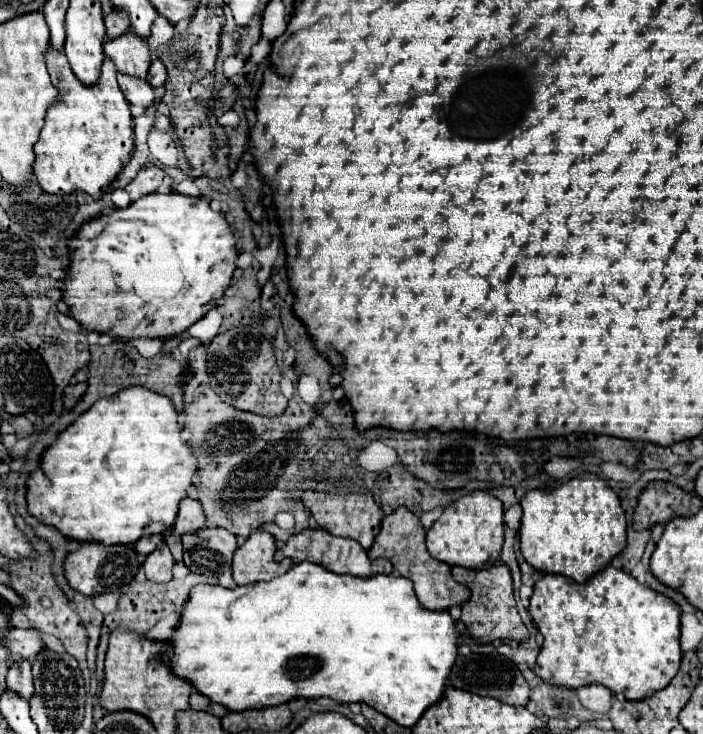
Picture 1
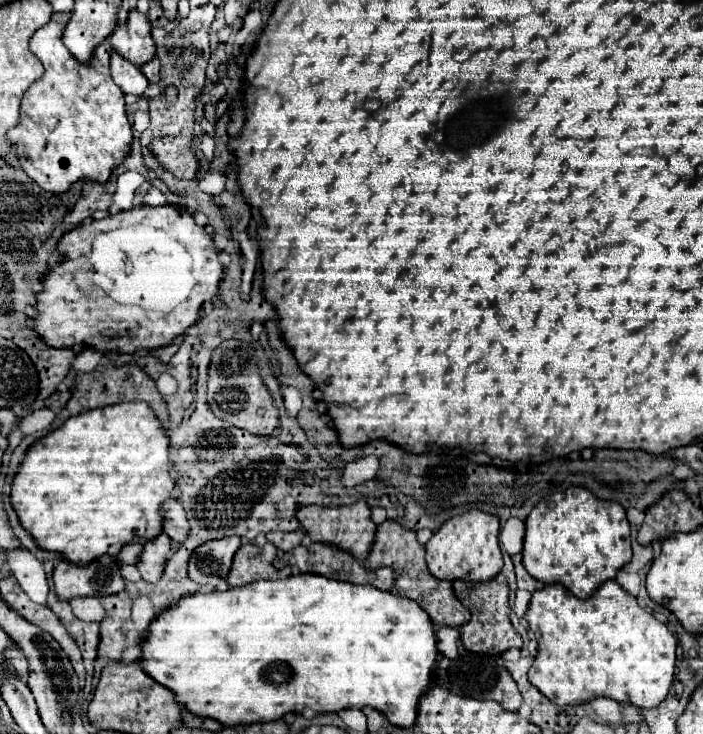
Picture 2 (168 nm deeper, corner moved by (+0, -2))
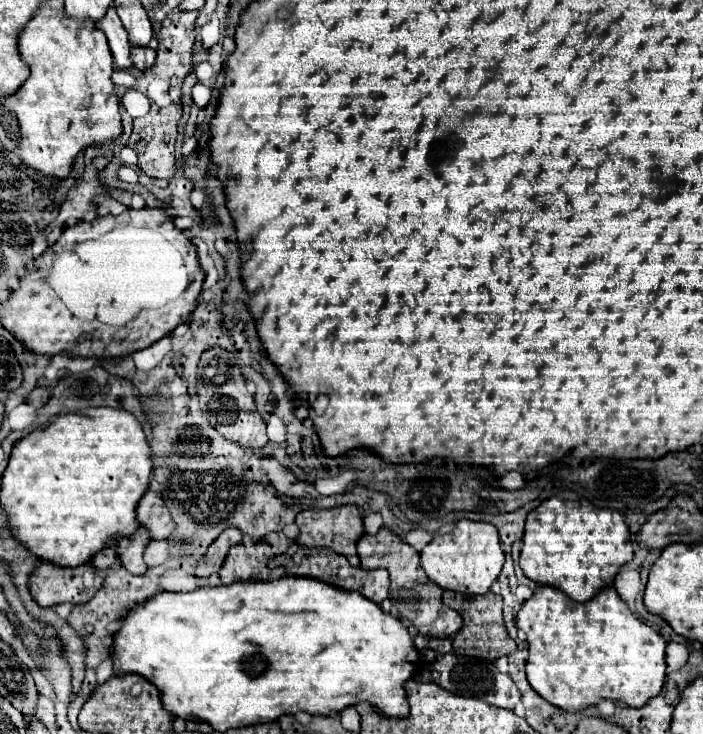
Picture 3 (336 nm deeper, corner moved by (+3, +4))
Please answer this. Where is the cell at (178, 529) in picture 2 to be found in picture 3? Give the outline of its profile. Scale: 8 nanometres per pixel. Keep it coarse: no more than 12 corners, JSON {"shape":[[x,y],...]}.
{"shape":[[146,491],[136,519],[152,539],[166,539],[172,517],[164,501]]}

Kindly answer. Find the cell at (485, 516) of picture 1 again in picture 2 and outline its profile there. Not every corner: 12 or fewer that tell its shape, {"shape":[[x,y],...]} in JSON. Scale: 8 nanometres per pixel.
{"shape":[[479,509],[425,543],[437,579],[487,581],[501,567],[499,517]]}

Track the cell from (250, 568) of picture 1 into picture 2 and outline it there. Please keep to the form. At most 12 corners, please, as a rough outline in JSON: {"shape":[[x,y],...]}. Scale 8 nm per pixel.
{"shape":[[243,545],[227,583],[241,587],[259,579],[283,577],[273,567],[277,549]]}

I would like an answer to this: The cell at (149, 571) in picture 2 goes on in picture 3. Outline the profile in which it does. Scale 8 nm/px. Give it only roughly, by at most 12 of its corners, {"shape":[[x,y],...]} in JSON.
{"shape":[[142,527],[118,539],[122,567],[144,575],[142,559],[150,535]]}

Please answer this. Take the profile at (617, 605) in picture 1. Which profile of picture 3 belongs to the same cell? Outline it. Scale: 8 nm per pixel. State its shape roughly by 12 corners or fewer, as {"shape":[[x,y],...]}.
{"shape":[[540,585],[518,611],[530,687],[564,711],[640,709],[666,641],[614,587]]}

